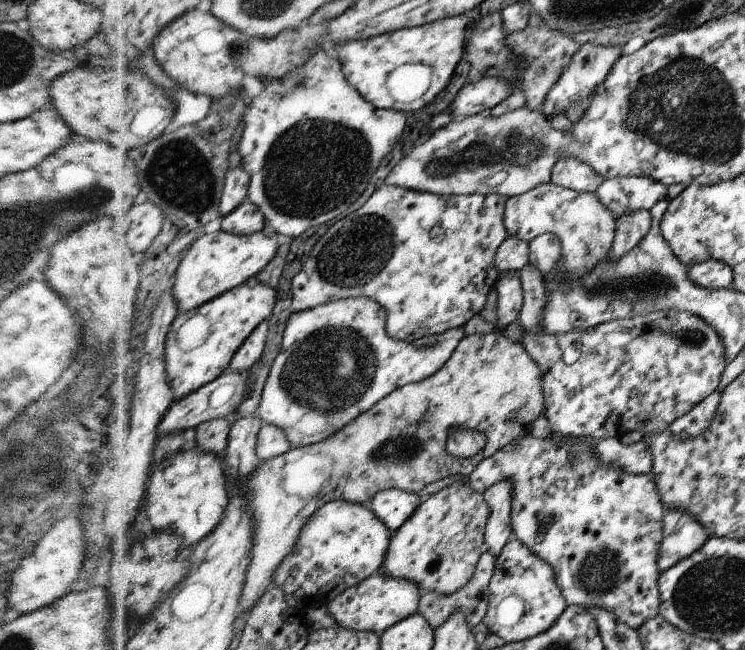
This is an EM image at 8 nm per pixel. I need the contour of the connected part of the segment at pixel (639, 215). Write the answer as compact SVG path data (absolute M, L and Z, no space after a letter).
M632 209L620 215L615 222L614 244L611 246L611 258L615 261L622 258L634 246L640 244L640 240L650 232L651 215L648 210Z

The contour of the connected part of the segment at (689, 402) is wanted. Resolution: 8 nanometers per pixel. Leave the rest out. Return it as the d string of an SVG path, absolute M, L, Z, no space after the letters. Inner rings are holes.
M660 310L644 316L618 318L567 334L525 332L521 344L542 371L545 416L551 424L551 434L562 434L564 438L620 439L624 433L633 431L646 436L668 430L676 418L688 414L717 390L728 363L727 348L718 331L700 316L680 310ZM572 344L579 344L580 354L578 360L568 366L562 356Z

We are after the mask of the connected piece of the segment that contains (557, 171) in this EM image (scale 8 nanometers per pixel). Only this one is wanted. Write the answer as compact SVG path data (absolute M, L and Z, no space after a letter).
M567 157L555 164L551 172L551 181L565 189L594 193L602 184L603 178L600 178L587 163L575 157Z

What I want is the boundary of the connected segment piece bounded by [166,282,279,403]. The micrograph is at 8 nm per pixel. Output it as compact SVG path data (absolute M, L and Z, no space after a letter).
M259 282L250 286L246 283L201 308L181 313L172 324L166 342L168 380L174 388L175 402L221 378L231 368L248 338L274 315L278 300L279 291L273 286Z

